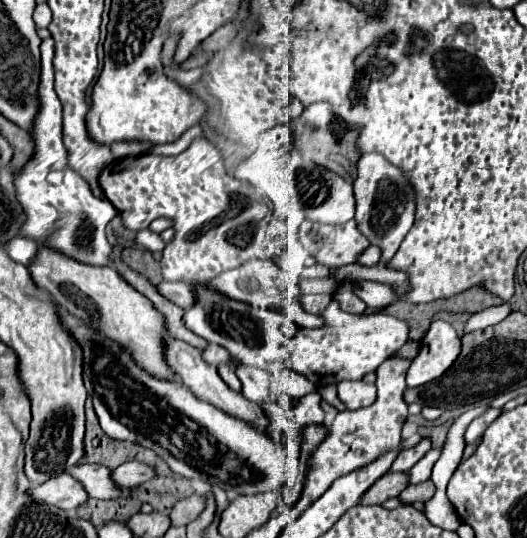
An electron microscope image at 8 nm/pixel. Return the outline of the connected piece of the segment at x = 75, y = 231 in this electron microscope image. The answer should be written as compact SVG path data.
M46 38L40 46L42 50L42 78L40 96L42 112L34 120L32 138L36 142L34 158L16 174L18 202L26 210L26 224L22 226L22 236L34 238L38 244L56 248L58 252L72 256L80 262L92 266L108 266L112 246L106 240L104 228L118 214L110 200L100 200L92 194L88 182L68 166L68 152L62 142L62 104L54 92L54 40Z

